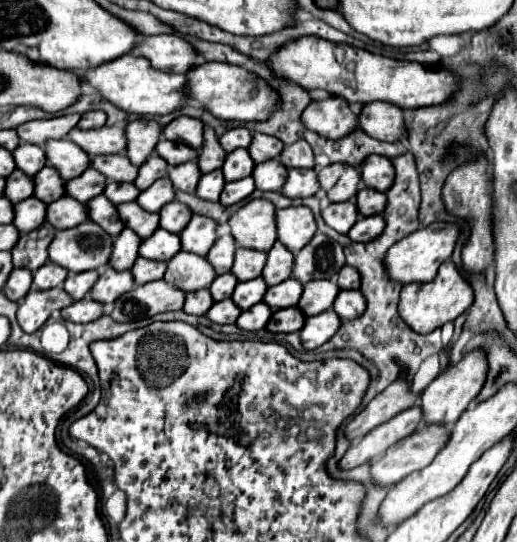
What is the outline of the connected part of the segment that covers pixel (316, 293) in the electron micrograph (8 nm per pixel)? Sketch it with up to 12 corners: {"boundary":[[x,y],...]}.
{"boundary":[[310,281],[298,301],[306,317],[332,307],[338,285]]}

